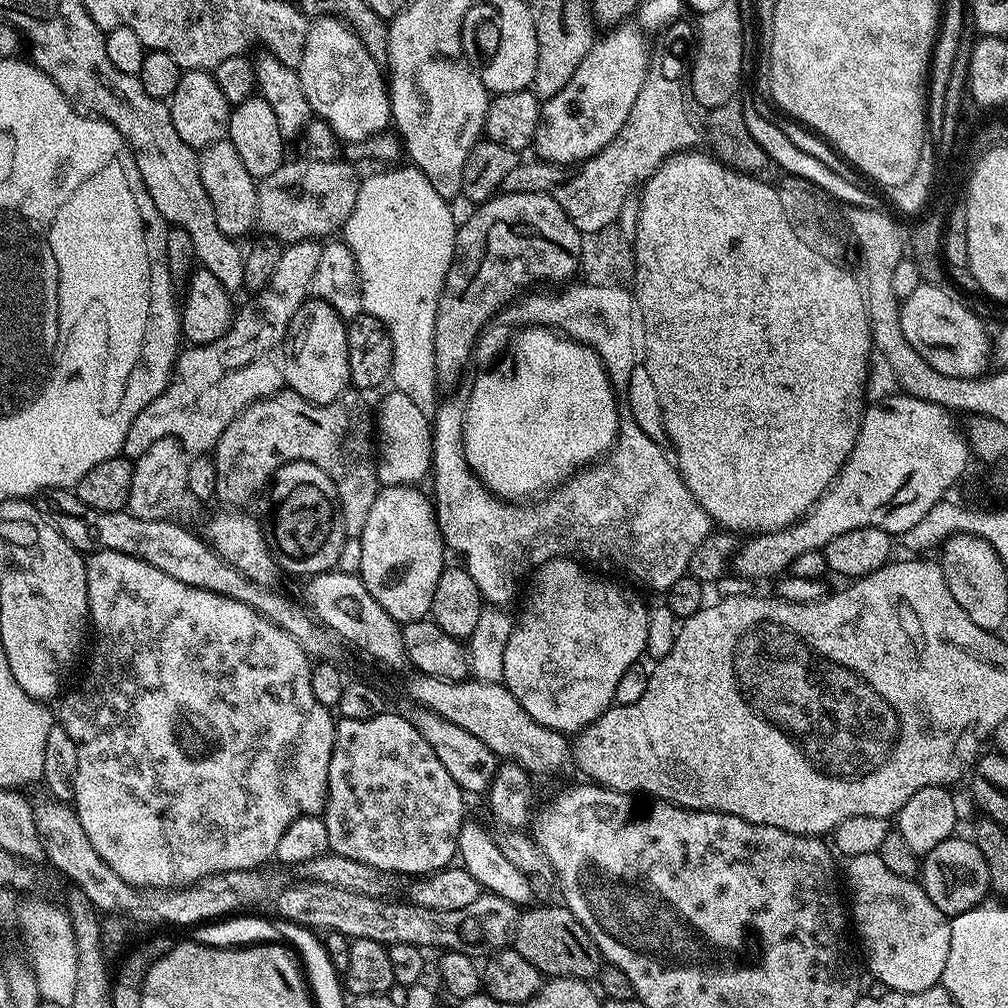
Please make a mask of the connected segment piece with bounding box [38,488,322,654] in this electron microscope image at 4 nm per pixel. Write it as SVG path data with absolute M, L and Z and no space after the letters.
M45 488L39 497L38 507L40 513L72 543L77 552L91 554L105 548L130 554L142 562L150 562L150 566L170 574L170 578L178 578L178 582L186 582L186 586L198 586L202 590L229 596L234 598L234 602L250 606L258 614L274 622L274 626L286 630L286 634L298 641L305 652L315 654L319 650L322 628L307 611L304 613L290 597L283 596L280 592L271 592L273 589L269 585L259 584L249 576L243 576L234 565L228 564L217 554L203 535L195 536L190 529L175 524L175 519L138 518L127 510L94 510L86 506L86 502L82 502L82 498L78 498L72 488Z

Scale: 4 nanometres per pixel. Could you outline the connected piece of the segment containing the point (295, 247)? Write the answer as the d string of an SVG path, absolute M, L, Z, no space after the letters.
M314 240L287 245L268 285L259 289L253 300L246 301L241 308L239 305L226 335L209 344L185 347L177 355L164 393L154 398L126 430L123 455L135 458L146 454L163 436L174 437L189 454L211 453L226 426L234 422L242 409L285 387L281 365L272 361L272 355L281 351L294 314L309 299L320 250L321 245Z

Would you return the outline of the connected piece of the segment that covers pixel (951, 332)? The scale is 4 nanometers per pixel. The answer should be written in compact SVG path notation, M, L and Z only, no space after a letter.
M923 282L900 305L900 317L902 318L902 334L906 334L906 342L918 350L922 358L934 370L938 370L947 376L973 376L979 378L989 371L988 356L990 360L990 332L984 329L984 324L959 300L951 296L940 284L925 284Z

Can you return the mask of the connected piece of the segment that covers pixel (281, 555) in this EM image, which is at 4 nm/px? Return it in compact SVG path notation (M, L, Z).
M301 460L282 466L268 481L262 499L264 499L264 520L262 516L264 540L268 544L268 552L276 561L277 569L284 571L285 568L296 576L311 578L336 568L338 554L342 554L342 546L346 539L344 521L340 519L340 504L336 501L334 482L330 482L330 478L326 478L326 474L318 470L318 466Z

